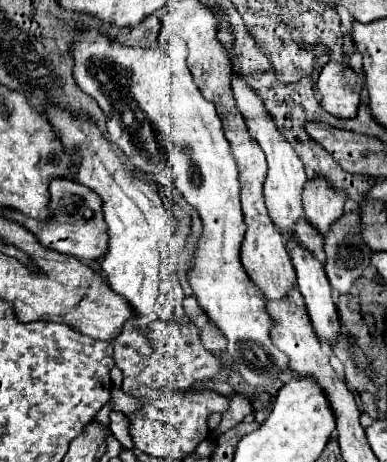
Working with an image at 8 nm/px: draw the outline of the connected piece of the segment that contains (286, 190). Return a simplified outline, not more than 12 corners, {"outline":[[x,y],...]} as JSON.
{"outline":[[232,69],[248,131],[266,153],[270,219],[282,233],[304,215],[304,165],[260,97]]}

